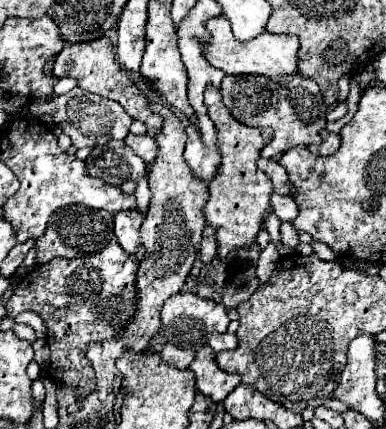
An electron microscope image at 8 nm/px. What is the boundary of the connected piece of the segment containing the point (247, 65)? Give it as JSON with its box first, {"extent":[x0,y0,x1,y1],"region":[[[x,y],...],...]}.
{"extent":[204,16,298,80],"region":[[[214,16],[206,20],[206,30],[210,40],[204,44],[204,54],[212,66],[224,70],[226,74],[264,74],[272,80],[278,80],[284,74],[296,74],[296,52],[298,52],[298,38],[292,34],[272,34],[264,32],[252,42],[240,42],[234,38],[230,30],[230,22],[224,16]]]}

